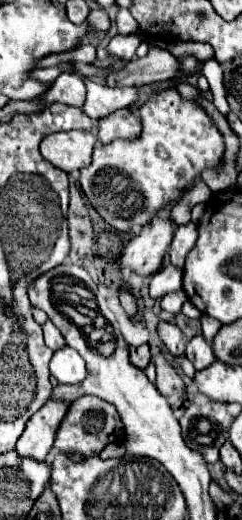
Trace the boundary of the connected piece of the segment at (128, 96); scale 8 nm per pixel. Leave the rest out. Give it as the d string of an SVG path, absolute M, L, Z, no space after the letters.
M72 72L75 76L79 76L86 85L85 104L83 104L83 112L87 112L89 118L99 120L105 118L107 114L119 110L119 108L131 108L137 102L137 88L129 86L129 88L109 88L91 82L88 77Z

